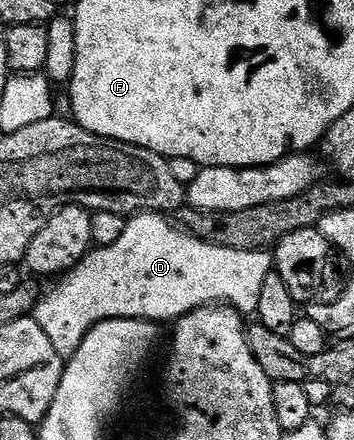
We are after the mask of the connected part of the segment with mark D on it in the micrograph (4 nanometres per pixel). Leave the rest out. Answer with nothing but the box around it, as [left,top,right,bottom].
[34,214,274,359]

